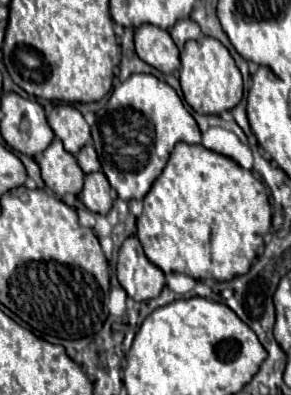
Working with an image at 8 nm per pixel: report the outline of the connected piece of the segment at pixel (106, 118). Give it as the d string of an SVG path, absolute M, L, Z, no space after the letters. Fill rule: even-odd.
M136 73L120 83L98 117L98 159L110 185L124 201L142 199L162 173L170 151L178 141L200 143L200 129L178 93L154 75Z

